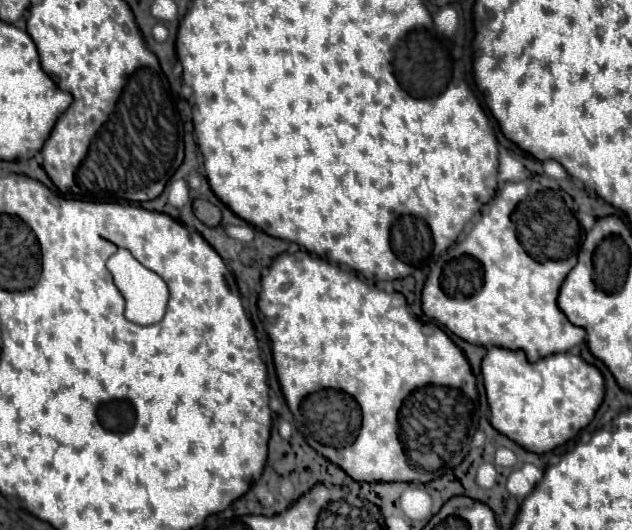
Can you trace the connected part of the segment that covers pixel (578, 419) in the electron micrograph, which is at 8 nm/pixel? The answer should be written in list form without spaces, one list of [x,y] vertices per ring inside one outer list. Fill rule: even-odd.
[[[489,348],[483,362],[481,362],[481,374],[483,374],[483,386],[487,394],[487,404],[491,410],[489,422],[491,426],[505,434],[509,440],[517,442],[529,452],[543,454],[553,450],[555,446],[561,446],[563,442],[577,436],[579,430],[583,430],[595,416],[601,400],[603,400],[603,376],[601,372],[587,364],[581,356],[573,354],[551,354],[535,364],[527,362],[523,352],[513,352],[505,348]]]

